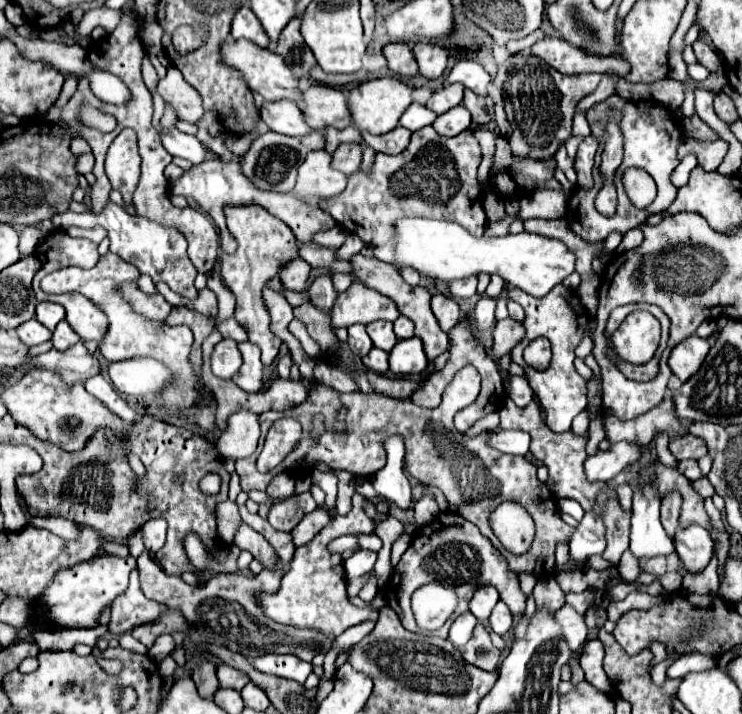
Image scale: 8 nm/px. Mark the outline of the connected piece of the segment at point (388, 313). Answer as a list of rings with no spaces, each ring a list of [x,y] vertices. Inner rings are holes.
[[[352,282],[352,286],[338,294],[332,308],[332,328],[352,326],[352,324],[370,324],[374,320],[394,322],[400,316],[394,302],[382,296],[376,290],[366,288],[362,282]]]

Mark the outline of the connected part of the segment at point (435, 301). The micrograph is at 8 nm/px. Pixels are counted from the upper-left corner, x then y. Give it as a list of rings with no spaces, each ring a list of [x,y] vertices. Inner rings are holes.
[[[444,294],[432,296],[432,312],[444,332],[450,332],[460,320],[460,306],[456,304],[454,298]]]

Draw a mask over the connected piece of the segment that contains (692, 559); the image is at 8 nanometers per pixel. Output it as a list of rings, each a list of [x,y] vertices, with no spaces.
[[[698,524],[678,528],[674,534],[674,546],[688,572],[702,572],[714,554],[710,532]]]

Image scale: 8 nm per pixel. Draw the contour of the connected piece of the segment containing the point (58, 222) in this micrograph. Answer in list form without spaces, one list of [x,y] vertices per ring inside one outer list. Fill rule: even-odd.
[[[108,202],[98,214],[94,212],[76,214],[68,210],[64,214],[54,216],[52,222],[58,230],[70,228],[70,226],[80,226],[80,228],[104,226],[108,230],[110,250],[118,254],[122,260],[134,264],[142,274],[148,274],[152,282],[166,282],[174,292],[186,298],[194,298],[198,294],[198,290],[194,288],[194,278],[198,272],[186,254],[186,238],[170,226],[146,220],[142,216],[130,216],[122,206],[112,204],[112,202]]]

